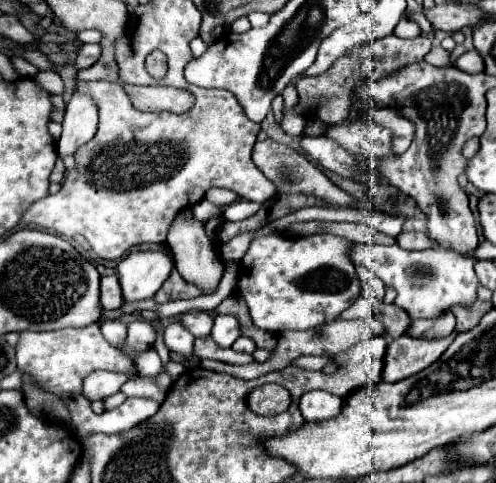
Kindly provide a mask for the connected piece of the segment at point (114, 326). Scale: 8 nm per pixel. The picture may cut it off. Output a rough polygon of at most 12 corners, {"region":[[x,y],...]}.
{"region":[[121,320],[101,324],[101,334],[111,346],[119,346],[127,336]]}

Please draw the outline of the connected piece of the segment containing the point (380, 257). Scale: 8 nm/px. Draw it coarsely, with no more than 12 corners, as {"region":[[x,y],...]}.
{"region":[[351,244],[411,320],[477,300],[477,258]]}

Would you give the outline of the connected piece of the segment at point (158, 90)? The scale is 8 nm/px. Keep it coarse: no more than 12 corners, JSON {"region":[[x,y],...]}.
{"region":[[123,84],[137,110],[185,112],[185,90]]}

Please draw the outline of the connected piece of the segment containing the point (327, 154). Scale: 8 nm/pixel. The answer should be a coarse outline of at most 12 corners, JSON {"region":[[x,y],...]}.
{"region":[[303,136],[301,148],[323,168],[351,178],[363,166],[327,136]]}

